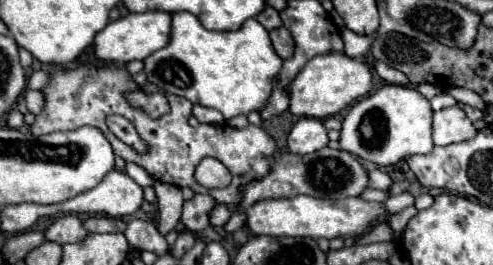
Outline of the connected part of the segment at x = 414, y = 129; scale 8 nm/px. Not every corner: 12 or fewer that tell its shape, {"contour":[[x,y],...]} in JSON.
{"contour":[[385,84],[335,148],[389,168],[433,150],[429,100]]}

